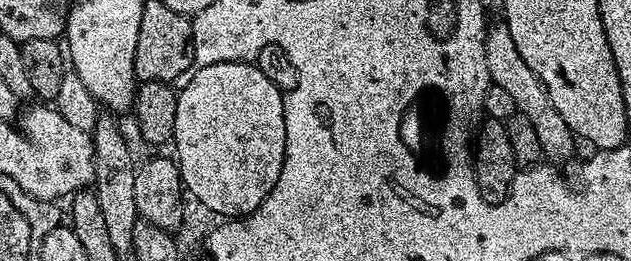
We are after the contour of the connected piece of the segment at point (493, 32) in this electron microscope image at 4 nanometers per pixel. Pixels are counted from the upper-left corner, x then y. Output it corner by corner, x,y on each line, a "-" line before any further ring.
497,22
497,25
490,27
485,34
485,53
487,54
487,70
489,79
495,86
501,87
506,94
515,101
518,113
523,118
531,121
531,126
535,126
535,135
541,143
541,151
546,157
553,160
565,160
573,152
575,137
573,131
563,122
563,117
559,115
559,110
551,102
547,90
541,85
541,80
523,62
523,57
519,54
515,42
511,39
509,28
504,22

